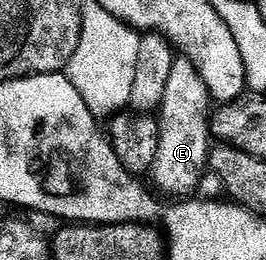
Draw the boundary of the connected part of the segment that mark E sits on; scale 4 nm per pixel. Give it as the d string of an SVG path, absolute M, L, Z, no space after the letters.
M176 58L165 95L157 111L157 120L160 125L159 148L155 153L155 165L151 172L151 180L153 179L154 185L163 194L189 197L201 184L201 176L206 174L211 150L209 106L211 107L209 90L203 85L198 71L191 65L189 59Z

